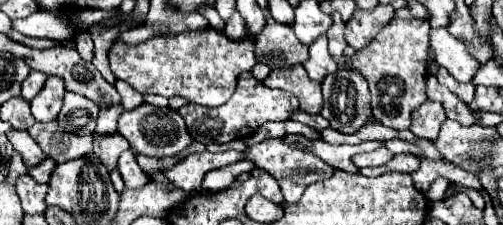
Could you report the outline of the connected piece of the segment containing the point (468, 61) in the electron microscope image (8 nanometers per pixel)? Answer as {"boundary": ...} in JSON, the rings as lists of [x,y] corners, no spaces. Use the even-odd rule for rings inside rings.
{"boundary":[[[445,28],[431,30],[429,36],[433,60],[441,68],[445,68],[455,80],[471,82],[475,70],[479,68],[479,62],[465,50],[465,44],[453,38]]]}

